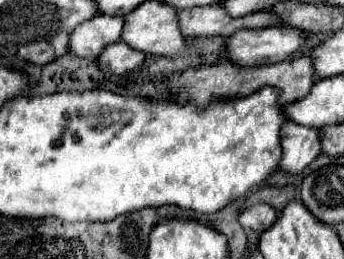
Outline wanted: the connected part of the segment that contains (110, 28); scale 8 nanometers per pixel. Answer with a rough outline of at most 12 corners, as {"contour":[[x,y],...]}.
{"contour":[[95,16],[69,38],[69,48],[95,60],[121,40],[125,20]]}

